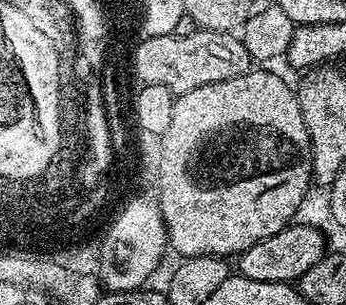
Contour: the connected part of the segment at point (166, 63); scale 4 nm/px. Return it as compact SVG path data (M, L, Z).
M197 30L190 34L145 35L132 52L132 68L141 85L166 86L173 97L198 90L198 86L210 86L214 82L226 82L226 78L240 76L253 67L254 61L239 35L232 32L206 32Z

